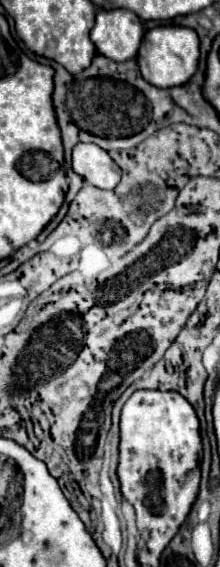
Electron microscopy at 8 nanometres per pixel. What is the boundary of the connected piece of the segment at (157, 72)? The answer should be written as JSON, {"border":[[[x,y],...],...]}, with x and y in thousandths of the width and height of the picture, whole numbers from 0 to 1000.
{"border":[[[709,46],[664,56],[636,92],[627,92],[627,116],[664,145],[718,155],[782,155],[782,152],[827,152],[845,148],[909,106],[909,71],[873,49],[836,46]]]}

